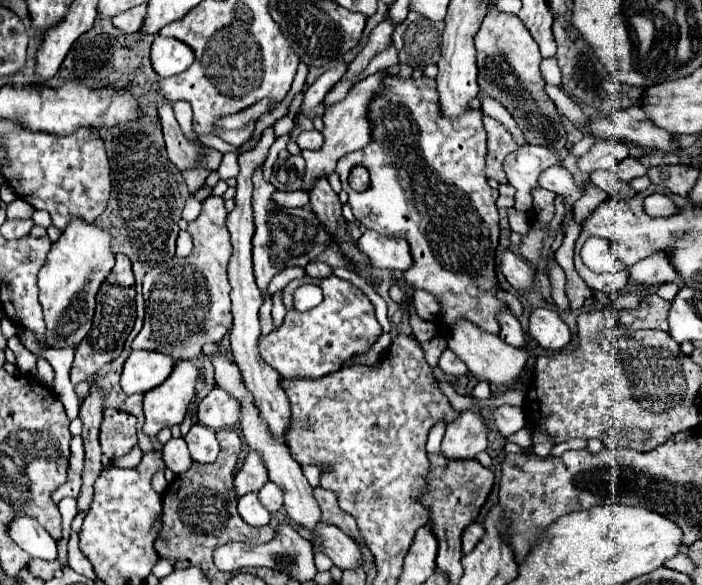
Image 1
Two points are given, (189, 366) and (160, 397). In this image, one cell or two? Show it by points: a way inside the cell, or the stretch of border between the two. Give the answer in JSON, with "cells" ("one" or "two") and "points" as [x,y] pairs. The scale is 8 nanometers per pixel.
{"cells":"one","points":[[169,397]]}

